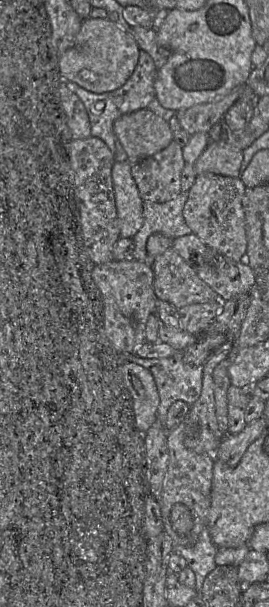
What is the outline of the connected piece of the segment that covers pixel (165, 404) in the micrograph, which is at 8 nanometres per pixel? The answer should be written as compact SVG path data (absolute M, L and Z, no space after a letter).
M183 352L171 357L144 358L133 353L126 355L126 362L139 364L152 373L159 394L157 421L165 425L169 407L182 400L190 406L202 390L203 365L193 366L183 361Z

